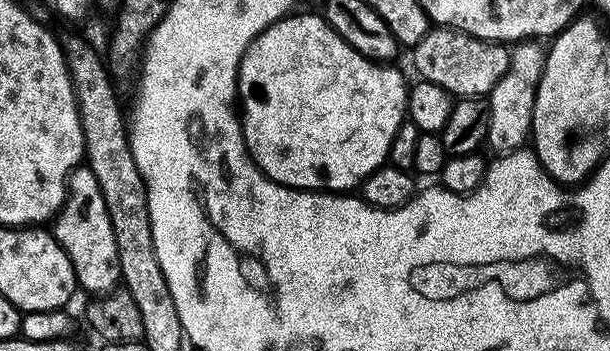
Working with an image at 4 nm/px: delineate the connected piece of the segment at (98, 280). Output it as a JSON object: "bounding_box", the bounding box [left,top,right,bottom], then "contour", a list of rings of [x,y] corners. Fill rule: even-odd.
{"bounding_box":[51,165,121,297],"contour":[[[87,165],[78,167],[70,177],[65,207],[57,214],[51,230],[67,257],[71,257],[77,286],[82,292],[90,291],[90,296],[102,297],[118,290],[121,266],[117,260],[119,245],[115,245],[115,225],[111,225],[111,213],[107,213],[107,197],[103,197],[99,177]]]}

